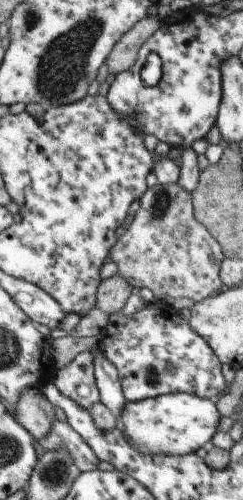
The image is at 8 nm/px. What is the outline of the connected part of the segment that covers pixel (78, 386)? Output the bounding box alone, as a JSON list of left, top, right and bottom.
[56,352,97,393]

